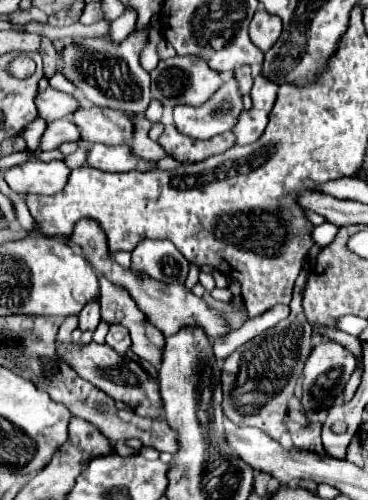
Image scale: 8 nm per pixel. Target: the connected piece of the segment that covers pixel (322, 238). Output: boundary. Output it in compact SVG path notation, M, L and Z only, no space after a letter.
M324 222L324 224L320 224L320 226L316 226L316 228L312 230L312 240L314 240L314 244L318 244L318 246L328 246L328 244L334 240L336 232L338 232L338 228L336 228L334 224Z

